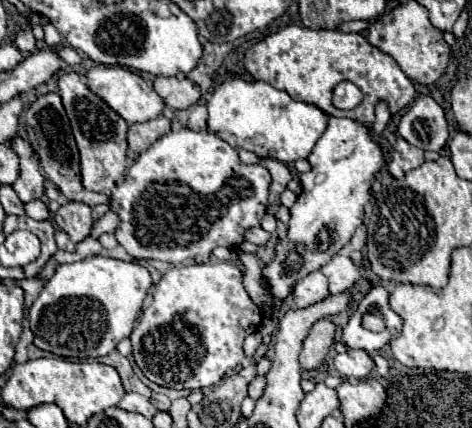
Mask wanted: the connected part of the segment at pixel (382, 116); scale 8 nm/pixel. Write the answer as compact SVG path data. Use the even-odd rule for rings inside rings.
M380 101L378 105L376 105L376 121L372 123L372 133L382 133L382 129L386 127L386 123L388 123L388 119L390 119L390 111L388 111L388 103L384 105L386 101Z

